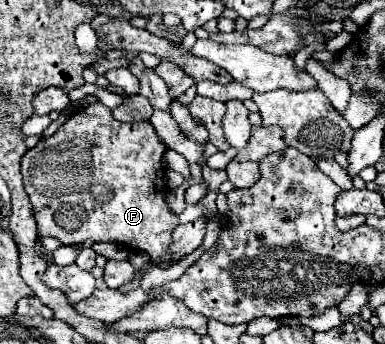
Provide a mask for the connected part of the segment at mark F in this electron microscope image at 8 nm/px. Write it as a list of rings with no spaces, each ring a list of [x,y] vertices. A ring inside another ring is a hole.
[[[102,102],[88,104],[74,112],[52,136],[40,140],[22,156],[24,188],[34,206],[38,234],[58,238],[62,244],[84,244],[86,240],[126,244],[130,250],[146,252],[158,268],[170,268],[174,258],[164,260],[164,256],[170,252],[178,214],[166,204],[164,152],[166,146],[160,142],[150,122],[118,122],[114,120],[112,110]]]

